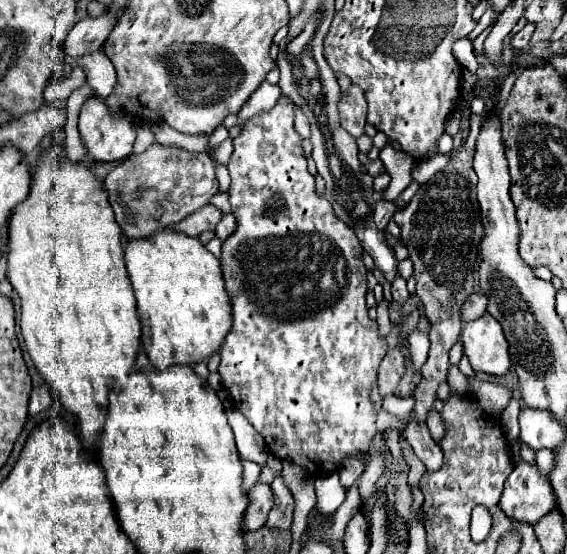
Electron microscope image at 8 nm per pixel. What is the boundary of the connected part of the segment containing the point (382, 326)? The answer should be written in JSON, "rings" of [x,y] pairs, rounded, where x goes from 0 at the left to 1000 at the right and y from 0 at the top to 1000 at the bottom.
{"rings":[[[675,540],[672,547],[665,552],[663,581],[668,590],[668,603],[675,608],[683,608],[691,590],[691,581],[688,579],[684,565],[684,552],[686,547],[679,540]]]}

